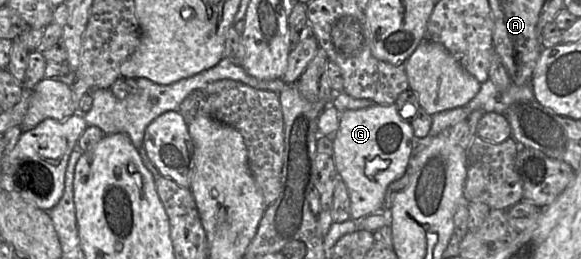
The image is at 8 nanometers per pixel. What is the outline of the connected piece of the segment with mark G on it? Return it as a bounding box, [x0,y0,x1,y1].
[333,103,413,220]

